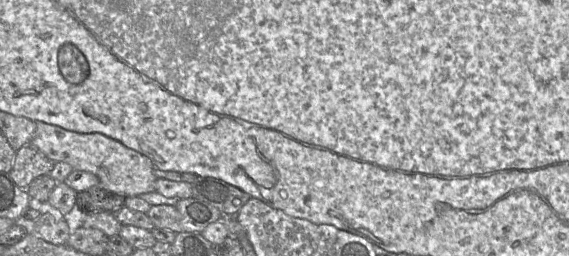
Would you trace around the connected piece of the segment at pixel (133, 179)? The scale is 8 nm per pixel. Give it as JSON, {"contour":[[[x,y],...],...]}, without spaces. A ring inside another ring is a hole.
{"contour":[[[40,121],[35,123],[36,132],[30,144],[53,162],[65,162],[73,170],[94,174],[101,188],[123,197],[138,197],[155,191],[155,168],[141,153],[100,133],[77,133]]]}

